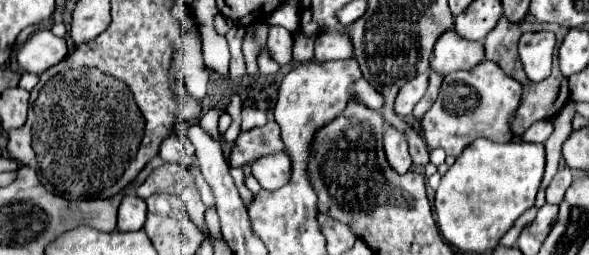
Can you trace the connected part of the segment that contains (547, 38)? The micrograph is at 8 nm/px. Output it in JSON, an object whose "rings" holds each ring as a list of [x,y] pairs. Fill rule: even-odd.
{"rings":[[[550,31],[526,32],[518,43],[518,54],[530,81],[542,81],[550,75],[556,37]]]}

